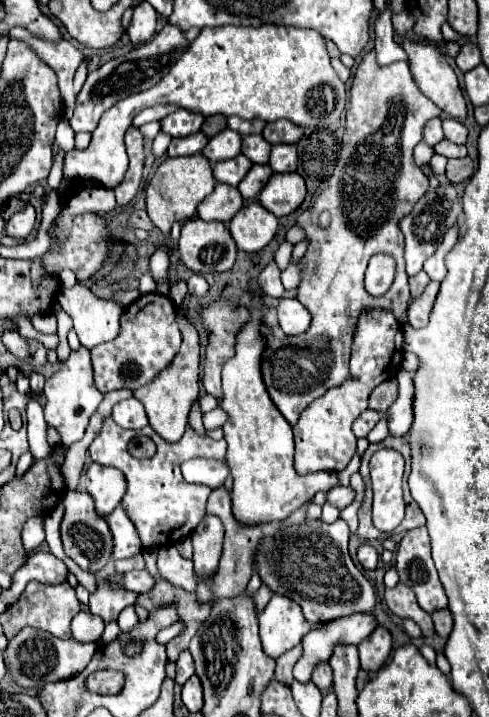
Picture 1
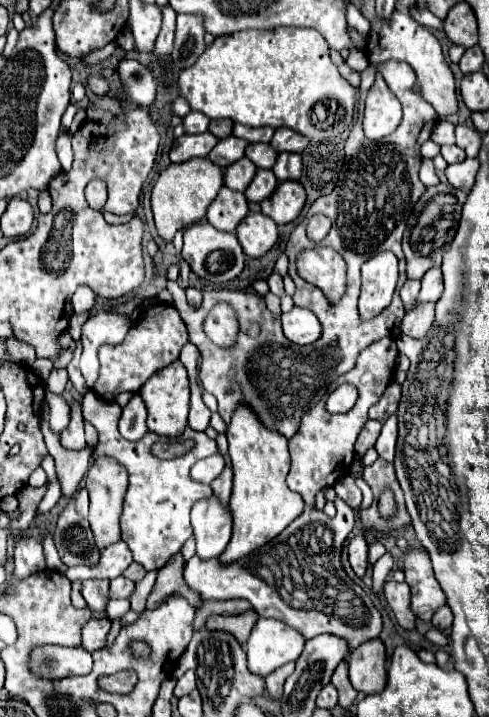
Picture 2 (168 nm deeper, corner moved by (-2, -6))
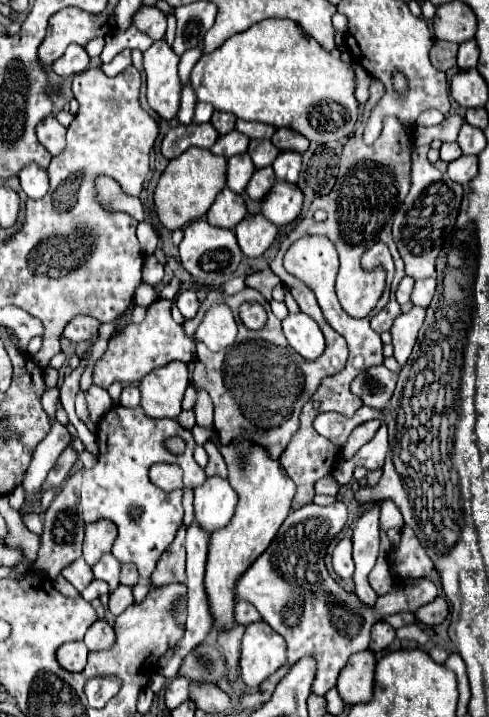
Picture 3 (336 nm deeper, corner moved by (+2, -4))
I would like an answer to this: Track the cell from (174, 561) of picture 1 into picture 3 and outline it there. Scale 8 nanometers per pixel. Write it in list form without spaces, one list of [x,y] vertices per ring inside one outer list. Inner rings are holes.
[[[334,502],[332,506],[306,504],[300,510],[290,512],[268,550],[236,584],[236,598],[244,598],[254,604],[264,622],[286,640],[288,668],[304,656],[316,658],[316,678],[310,690],[318,696],[324,696],[336,686],[338,672],[354,652],[368,648],[370,630],[378,618],[386,618],[388,614],[402,610],[414,612],[414,608],[428,604],[438,596],[434,582],[420,580],[416,586],[394,586],[392,592],[380,596],[374,608],[366,608],[354,594],[338,586],[326,572],[324,556],[330,540],[344,528],[346,520],[348,512],[342,502]]]

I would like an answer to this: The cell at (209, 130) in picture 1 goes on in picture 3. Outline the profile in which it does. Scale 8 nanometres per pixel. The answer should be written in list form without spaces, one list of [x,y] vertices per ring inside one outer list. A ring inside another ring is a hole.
[[[214,112],[212,114],[212,120],[214,128],[218,128],[220,134],[228,134],[234,130],[234,124],[236,124],[236,116],[230,114],[230,112]]]

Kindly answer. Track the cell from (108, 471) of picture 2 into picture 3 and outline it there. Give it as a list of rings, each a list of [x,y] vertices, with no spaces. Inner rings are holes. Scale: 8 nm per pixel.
[[[100,520],[98,524],[86,526],[84,536],[84,560],[88,566],[94,566],[104,554],[112,550],[112,544],[116,540],[116,528],[108,520]]]

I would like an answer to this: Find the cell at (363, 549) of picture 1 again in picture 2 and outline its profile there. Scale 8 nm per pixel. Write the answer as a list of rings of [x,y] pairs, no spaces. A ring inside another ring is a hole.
[[[362,536],[350,540],[350,546],[348,546],[348,556],[350,556],[350,564],[354,568],[354,572],[362,578],[368,570],[368,544]]]

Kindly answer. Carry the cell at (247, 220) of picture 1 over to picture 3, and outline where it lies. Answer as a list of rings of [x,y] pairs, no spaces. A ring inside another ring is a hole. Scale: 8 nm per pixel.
[[[254,214],[244,218],[236,226],[236,238],[242,252],[250,258],[256,258],[262,256],[264,250],[274,242],[276,226],[270,220],[266,220],[262,214]]]

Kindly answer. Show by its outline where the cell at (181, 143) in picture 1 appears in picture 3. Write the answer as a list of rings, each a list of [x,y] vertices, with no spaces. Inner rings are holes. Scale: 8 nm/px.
[[[210,122],[206,124],[188,124],[188,126],[176,126],[170,128],[170,132],[162,140],[162,154],[170,160],[180,156],[190,146],[198,148],[210,148],[218,138],[218,132]]]

